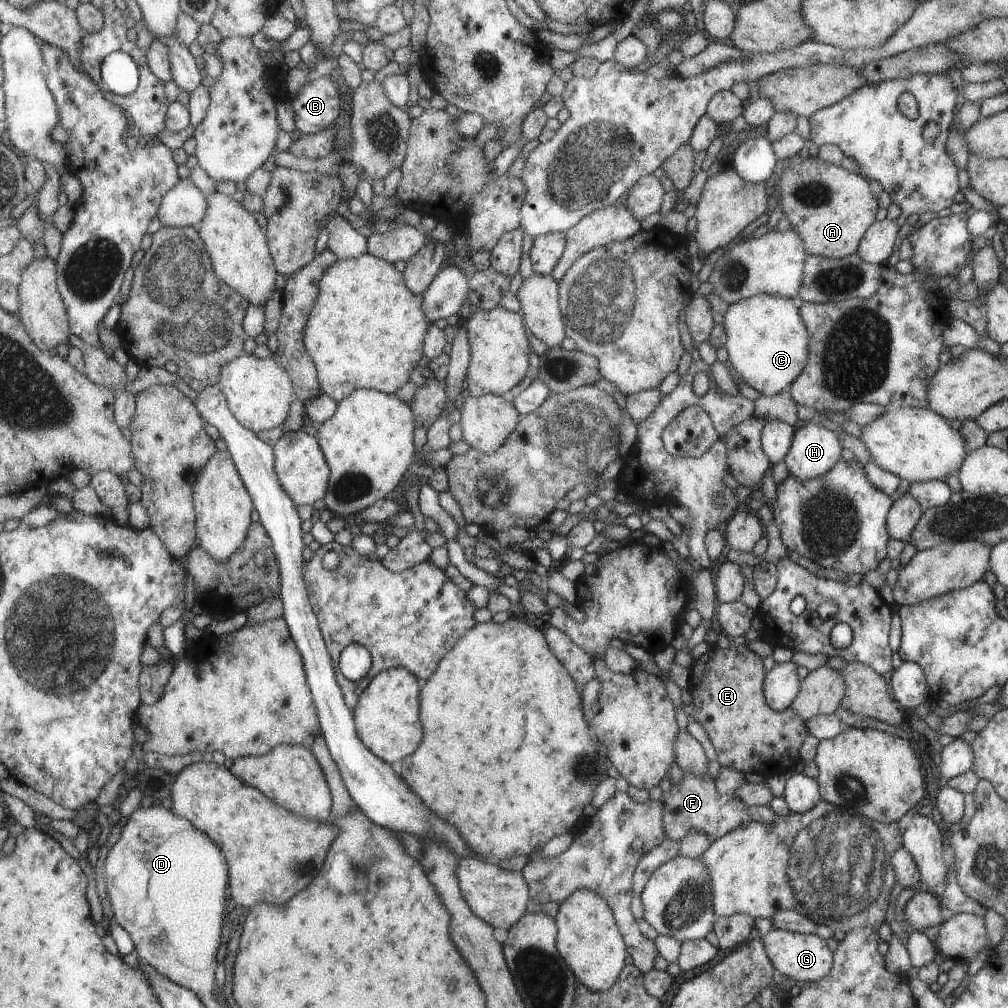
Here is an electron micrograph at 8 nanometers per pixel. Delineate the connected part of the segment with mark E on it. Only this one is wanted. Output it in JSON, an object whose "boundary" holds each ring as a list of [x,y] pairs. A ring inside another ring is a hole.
{"boundary":[[[732,642],[726,649],[711,645],[692,663],[689,676],[686,690],[691,694],[690,716],[704,728],[721,767],[762,776],[783,775],[793,770],[797,750],[808,735],[805,721],[795,716],[790,706],[782,711],[770,708],[761,692],[766,676],[761,657],[750,652],[744,642]]]}

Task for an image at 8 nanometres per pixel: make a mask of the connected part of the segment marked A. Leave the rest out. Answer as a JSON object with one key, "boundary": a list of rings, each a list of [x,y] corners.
{"boundary":[[[794,155],[775,185],[774,197],[782,203],[779,214],[785,216],[794,232],[801,236],[807,256],[818,255],[841,259],[856,253],[857,244],[862,241],[866,231],[874,225],[877,200],[871,196],[869,184],[861,176],[847,172],[839,164],[829,164],[820,159],[814,162],[809,156],[802,160]]]}

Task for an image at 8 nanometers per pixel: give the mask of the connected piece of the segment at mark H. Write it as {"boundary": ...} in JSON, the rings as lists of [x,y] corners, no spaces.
{"boundary":[[[810,420],[795,426],[790,449],[782,460],[789,475],[804,481],[837,464],[842,449],[838,434]]]}

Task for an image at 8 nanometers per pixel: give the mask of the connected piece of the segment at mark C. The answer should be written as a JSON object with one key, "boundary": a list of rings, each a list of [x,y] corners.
{"boundary":[[[761,293],[742,301],[731,303],[722,322],[729,364],[743,378],[745,384],[771,396],[787,390],[806,366],[811,350],[807,326],[800,317],[799,299]]]}

